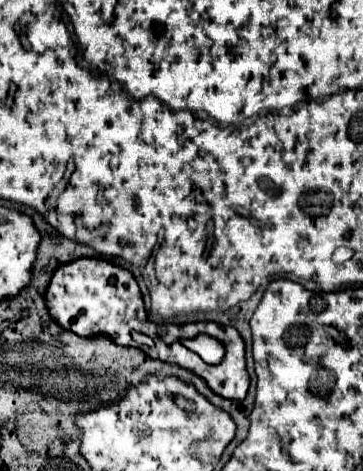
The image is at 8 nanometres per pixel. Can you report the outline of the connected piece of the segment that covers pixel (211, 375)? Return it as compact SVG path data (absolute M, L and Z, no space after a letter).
M198 322L194 332L210 332L214 338L218 338L224 344L224 360L220 364L204 364L204 360L200 360L200 356L196 356L188 348L184 348L184 344L180 344L180 340L178 340L178 366L188 368L190 372L204 378L206 384L216 394L220 394L224 398L232 398L232 400L244 400L246 392L248 392L250 378L248 378L246 362L244 362L244 342L242 342L240 334L236 332L236 328L226 328L226 326L220 326L220 324L214 324L214 322Z

